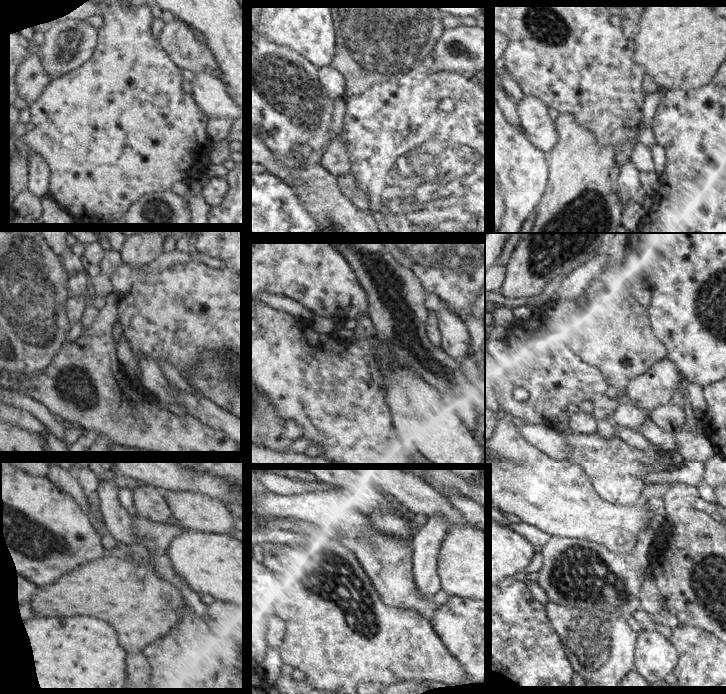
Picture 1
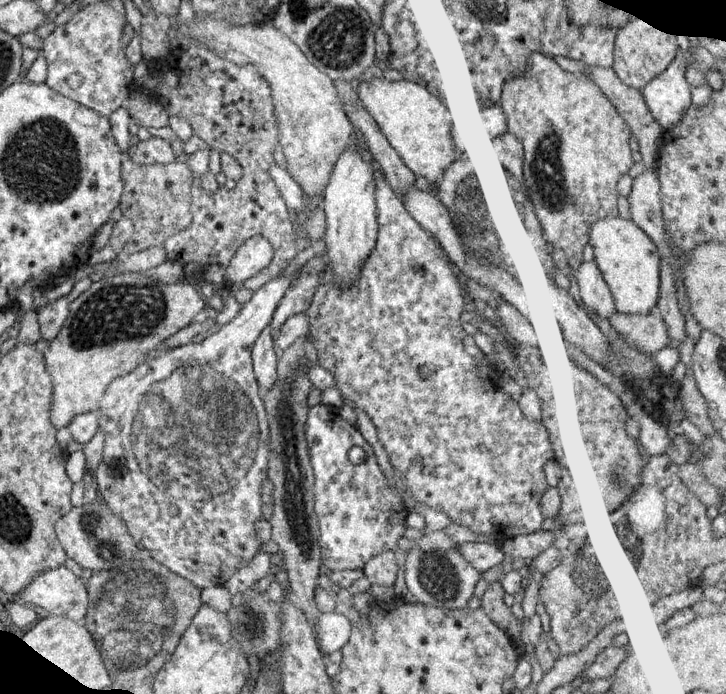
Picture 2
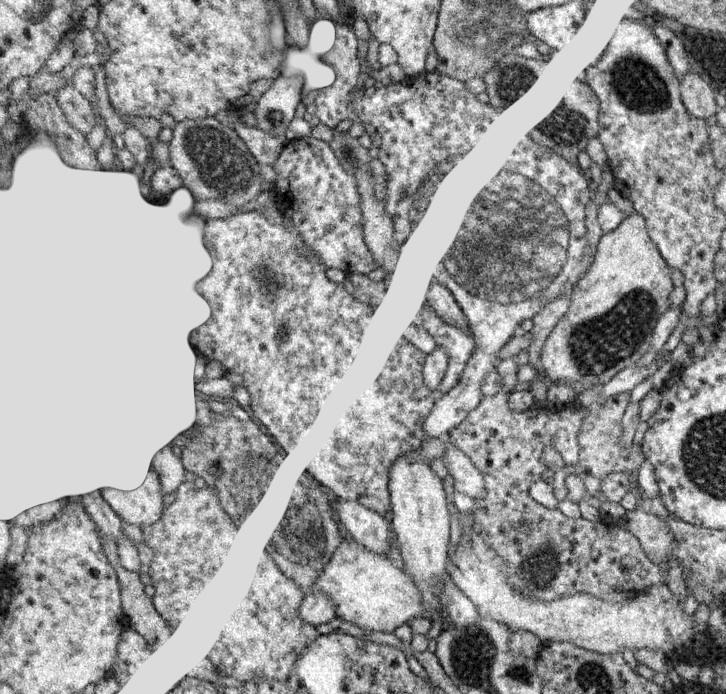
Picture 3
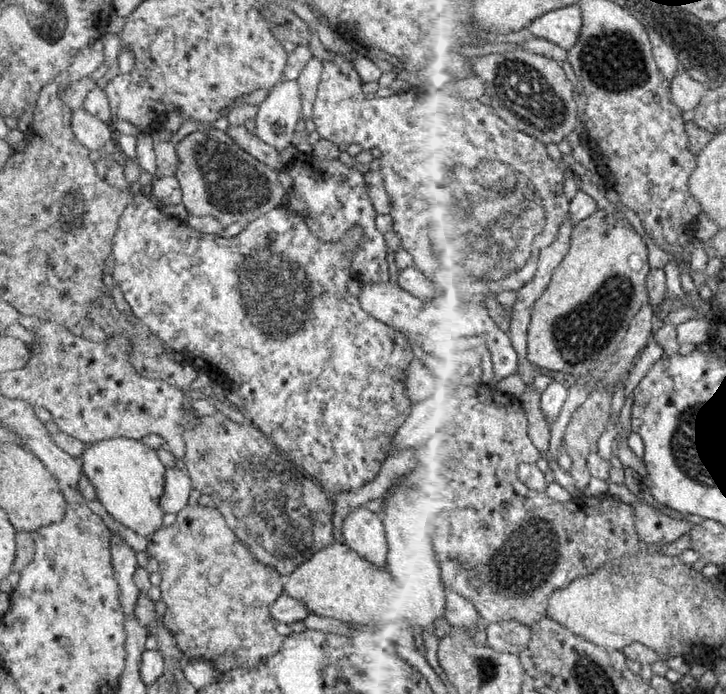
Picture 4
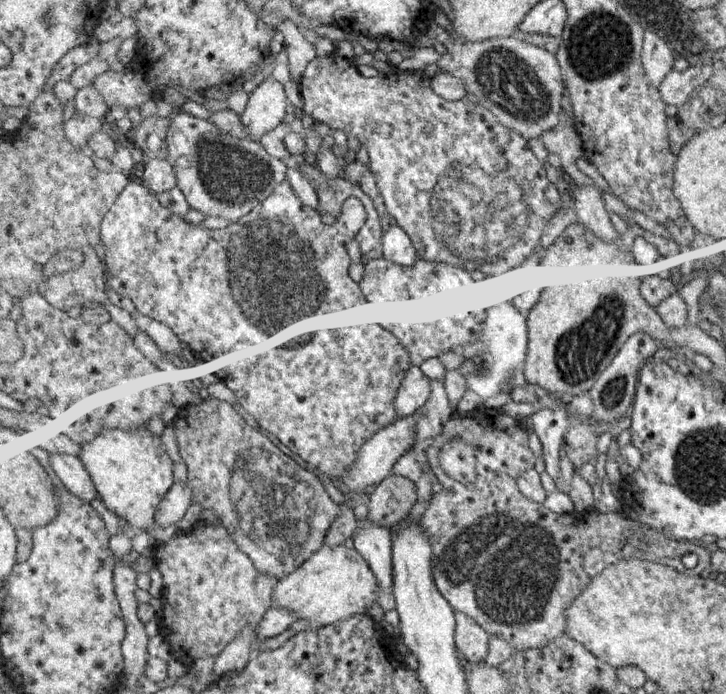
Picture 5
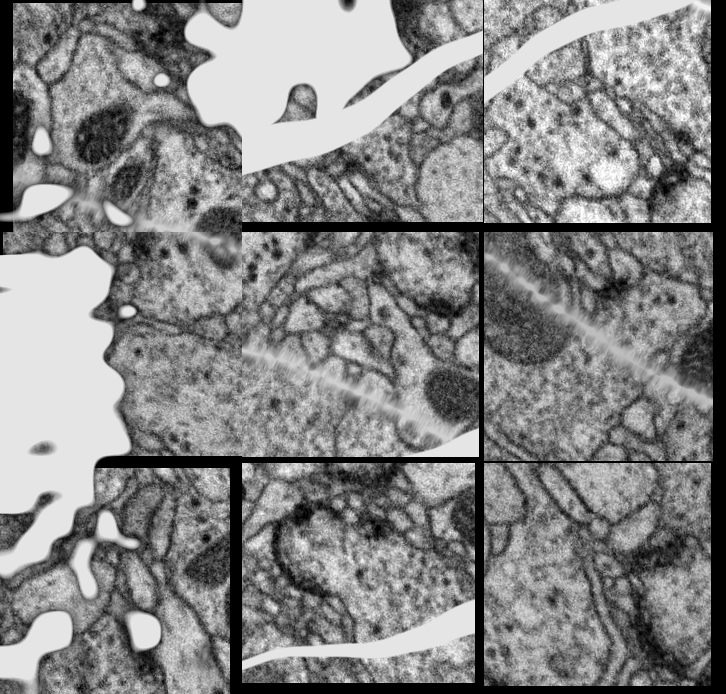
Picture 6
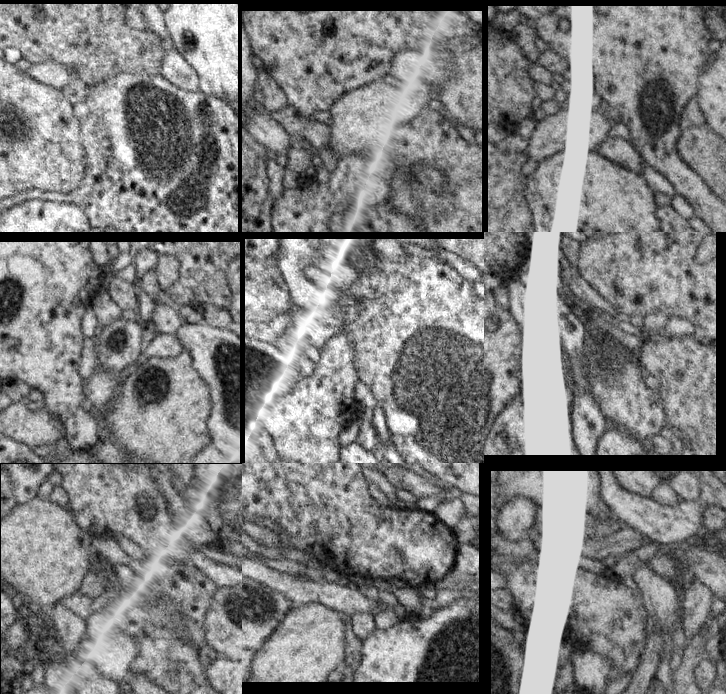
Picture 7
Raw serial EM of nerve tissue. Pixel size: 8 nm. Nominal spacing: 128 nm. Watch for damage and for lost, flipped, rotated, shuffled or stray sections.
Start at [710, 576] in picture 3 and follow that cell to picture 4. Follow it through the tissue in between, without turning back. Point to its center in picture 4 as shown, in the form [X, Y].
[716, 544]

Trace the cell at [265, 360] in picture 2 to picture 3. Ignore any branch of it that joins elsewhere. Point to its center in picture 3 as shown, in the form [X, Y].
[439, 298]

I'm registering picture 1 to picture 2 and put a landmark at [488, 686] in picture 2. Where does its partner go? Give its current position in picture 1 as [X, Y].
[57, 159]

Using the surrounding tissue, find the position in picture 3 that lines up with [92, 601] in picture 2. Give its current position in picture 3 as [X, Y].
[532, 27]

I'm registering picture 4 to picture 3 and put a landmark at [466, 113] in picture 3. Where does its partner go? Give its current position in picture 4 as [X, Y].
[477, 115]

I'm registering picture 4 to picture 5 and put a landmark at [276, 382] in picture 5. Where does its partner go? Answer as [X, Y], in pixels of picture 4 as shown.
[274, 385]

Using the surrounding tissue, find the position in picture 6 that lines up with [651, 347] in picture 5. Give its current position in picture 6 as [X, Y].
[178, 128]

